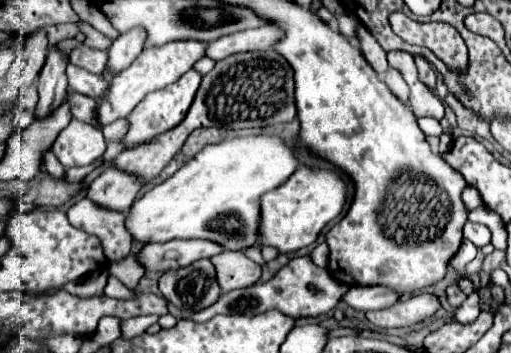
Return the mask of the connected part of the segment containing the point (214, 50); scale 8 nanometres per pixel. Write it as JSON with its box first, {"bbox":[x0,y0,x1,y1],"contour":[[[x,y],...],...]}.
{"bbox":[206,26,282,60],"contour":[[[272,26],[242,30],[242,32],[234,32],[230,36],[220,36],[218,40],[208,42],[206,56],[212,60],[222,60],[222,58],[226,58],[230,54],[238,54],[238,52],[268,50],[280,38],[282,38],[282,32]]]}

